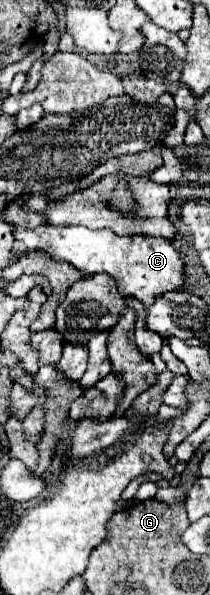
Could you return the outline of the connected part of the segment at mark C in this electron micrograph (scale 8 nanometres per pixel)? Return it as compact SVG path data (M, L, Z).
M44 224L34 230L16 228L16 240L24 242L28 250L44 250L50 252L54 260L64 260L78 268L84 276L92 276L98 272L106 272L118 280L120 292L126 296L134 296L144 306L154 304L158 296L164 296L170 290L182 290L184 284L184 260L178 250L166 238L152 236L116 236L108 228L90 230L84 226L50 226Z

